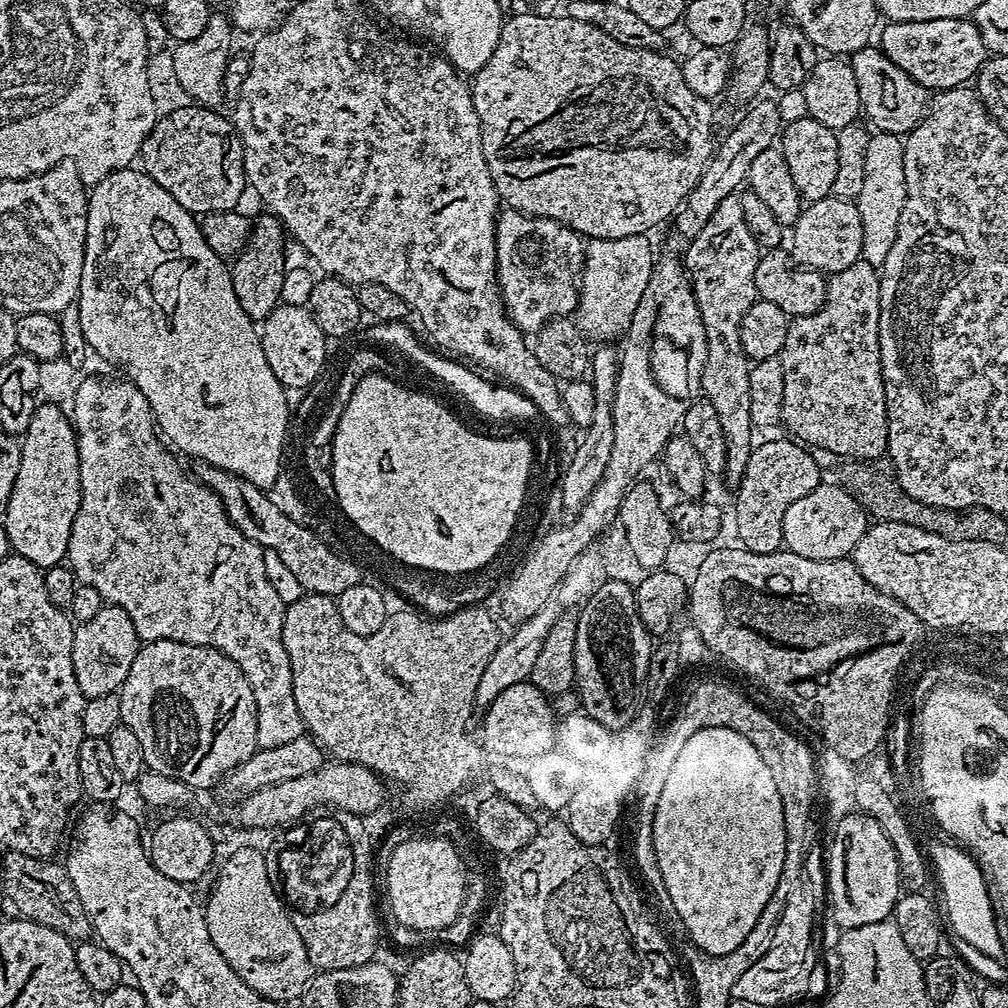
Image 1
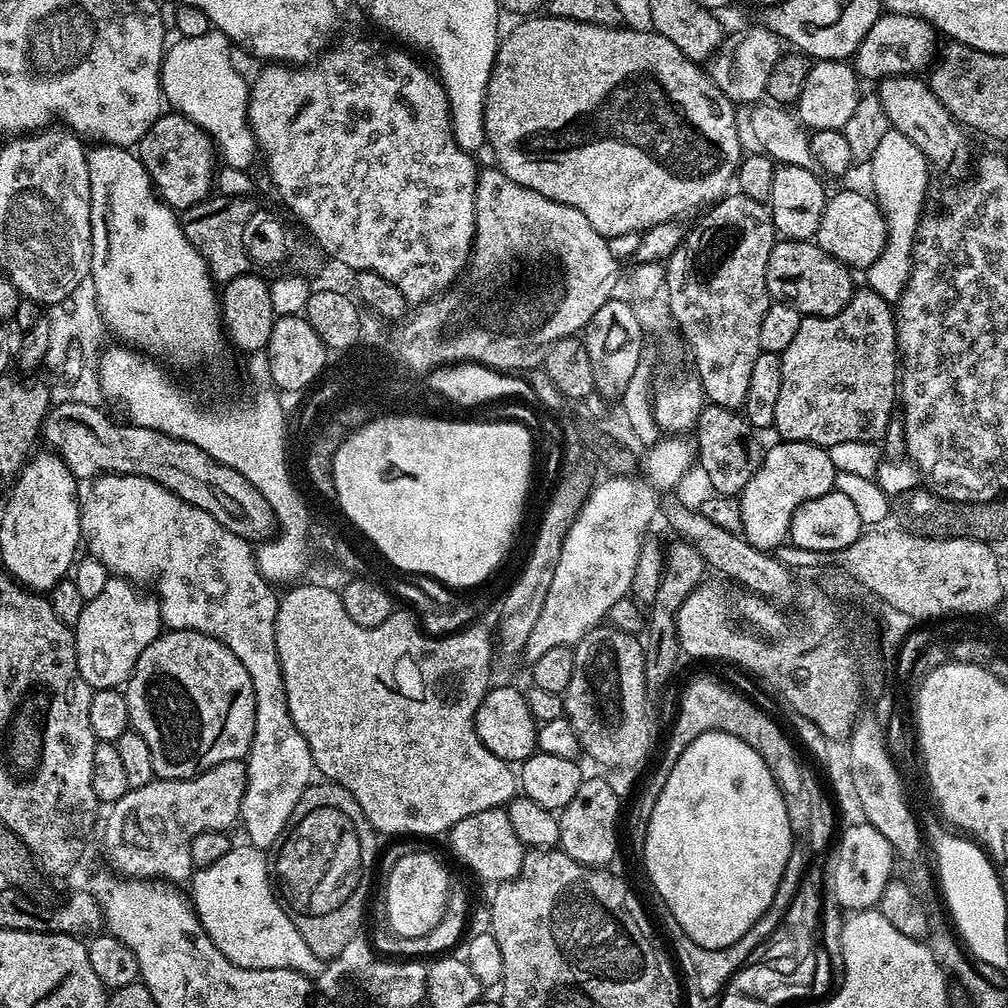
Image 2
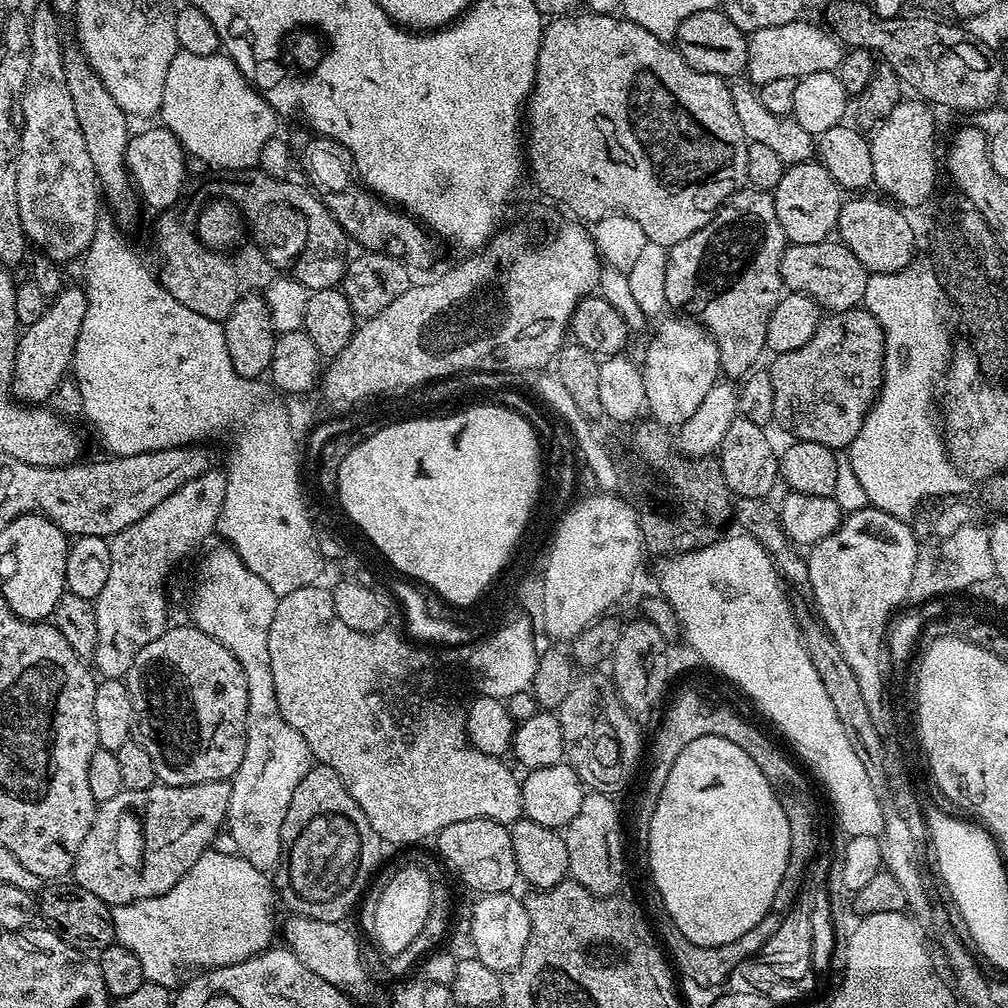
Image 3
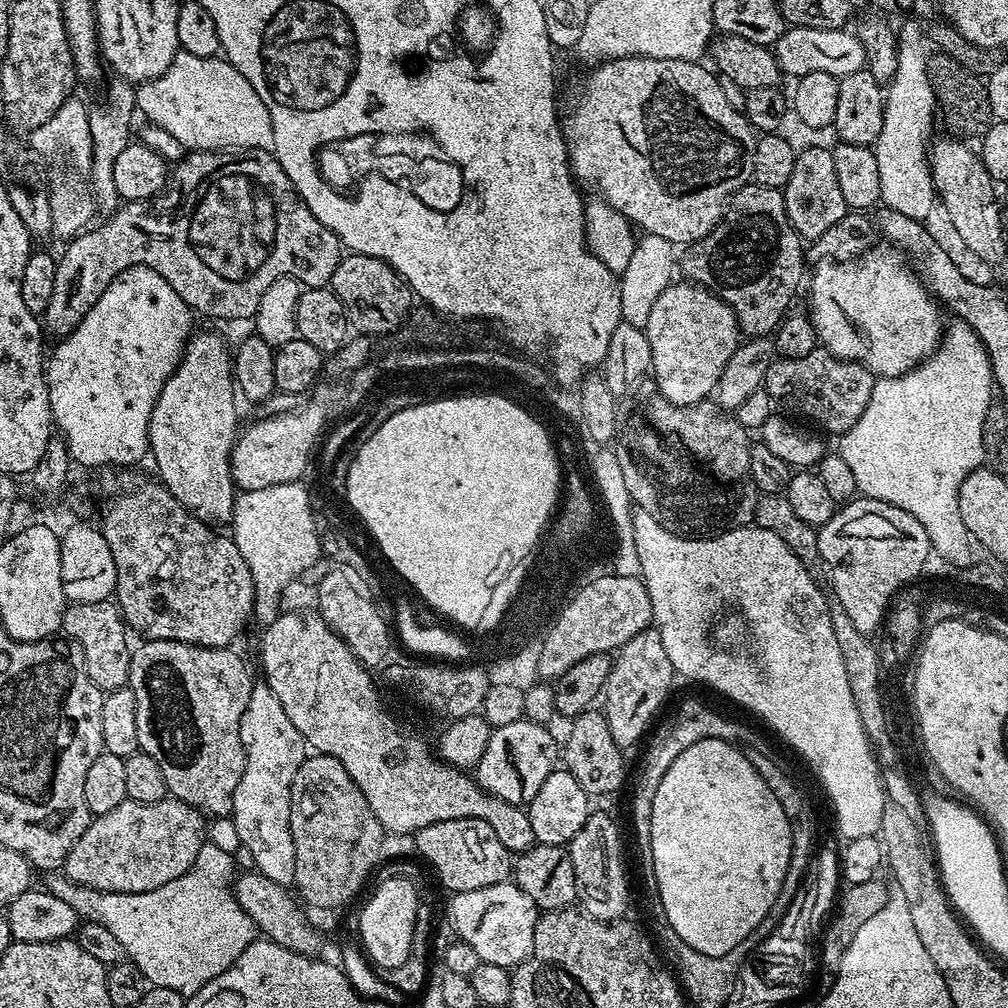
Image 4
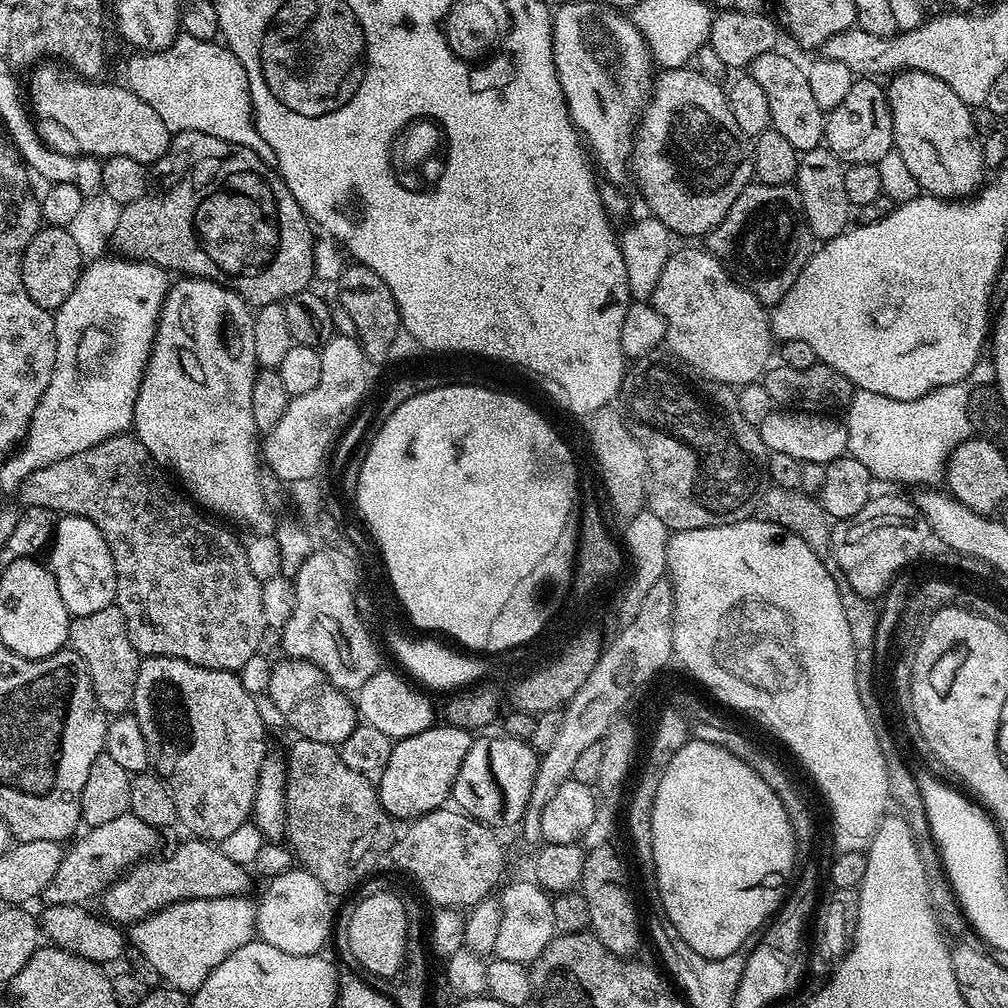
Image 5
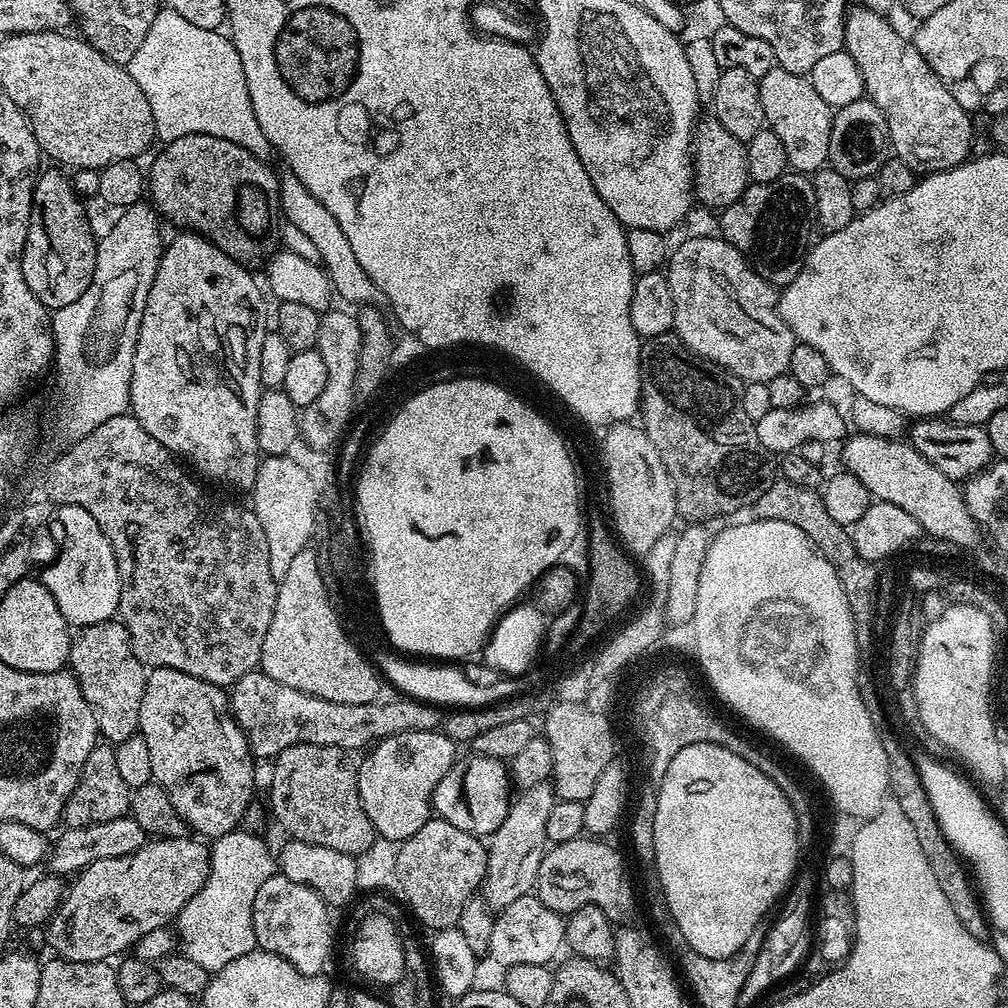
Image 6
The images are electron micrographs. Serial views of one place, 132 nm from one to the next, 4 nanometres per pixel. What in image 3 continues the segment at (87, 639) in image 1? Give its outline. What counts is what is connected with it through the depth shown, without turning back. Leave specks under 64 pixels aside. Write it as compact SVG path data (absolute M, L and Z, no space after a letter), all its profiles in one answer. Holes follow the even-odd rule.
M223 471L203 473L162 499L140 521L126 526L108 540L110 574L106 577L106 586L102 586L102 594L98 594L94 601L98 622L94 668L101 677L109 680L127 677L142 646L150 646L150 642L169 627L168 592L164 589L164 579L171 574L175 564L182 563L214 532L227 485L228 478Z

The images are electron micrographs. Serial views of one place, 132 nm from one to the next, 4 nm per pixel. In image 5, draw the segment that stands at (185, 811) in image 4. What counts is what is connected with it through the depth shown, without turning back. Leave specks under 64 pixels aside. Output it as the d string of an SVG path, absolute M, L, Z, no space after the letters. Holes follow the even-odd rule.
M131 812L119 815L102 826L87 829L77 837L65 851L54 878L42 894L49 905L83 905L88 899L95 899L117 876L132 864L153 855L157 851L159 829L142 822ZM83 836L83 837L82 837ZM71 847L71 848L70 848ZM156 848L156 849L155 849Z

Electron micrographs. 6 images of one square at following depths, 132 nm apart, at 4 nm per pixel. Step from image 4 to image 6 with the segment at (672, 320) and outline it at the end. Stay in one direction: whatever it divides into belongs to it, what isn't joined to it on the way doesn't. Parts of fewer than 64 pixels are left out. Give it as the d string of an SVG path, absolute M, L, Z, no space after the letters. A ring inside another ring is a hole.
M719 235L692 236L671 249L666 261L666 277L673 294L675 336L702 358L722 366L749 384L767 384L787 373L790 354L798 343L790 326L780 317L778 292L748 265L748 259Z

